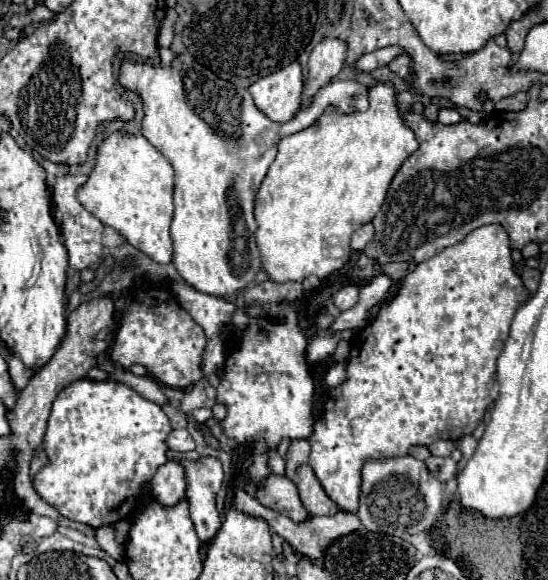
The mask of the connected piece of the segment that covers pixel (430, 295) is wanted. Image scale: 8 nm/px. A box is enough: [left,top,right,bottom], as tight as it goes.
[310,223,530,511]

